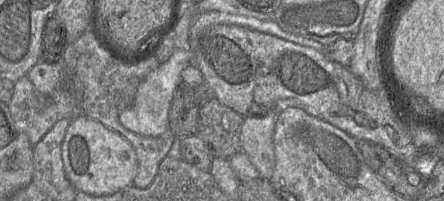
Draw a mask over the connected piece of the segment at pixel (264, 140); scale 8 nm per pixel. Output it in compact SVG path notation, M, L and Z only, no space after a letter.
M274 110L263 116L247 116L241 129L242 151L259 172L259 177L267 180L275 167L273 136L277 113Z

